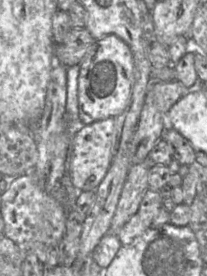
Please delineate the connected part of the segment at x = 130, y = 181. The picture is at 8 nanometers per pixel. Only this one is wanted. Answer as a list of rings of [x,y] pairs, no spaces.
[[[144,161],[130,167],[109,232],[117,234],[137,212],[143,196],[149,189],[148,175],[151,165],[153,164],[150,161]]]

